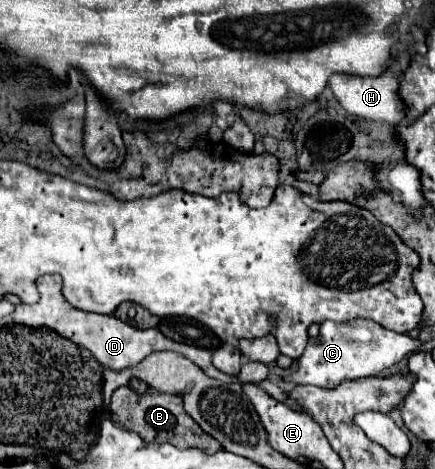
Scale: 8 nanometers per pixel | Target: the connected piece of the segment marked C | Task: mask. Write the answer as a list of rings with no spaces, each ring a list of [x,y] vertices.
[[[357,319],[341,324],[325,321],[321,325],[319,337],[309,339],[305,353],[299,357],[299,369],[291,375],[291,381],[295,385],[311,383],[317,387],[335,387],[345,379],[373,377],[399,363],[407,353],[419,351],[419,347],[419,339],[405,333],[389,331],[371,319]]]

